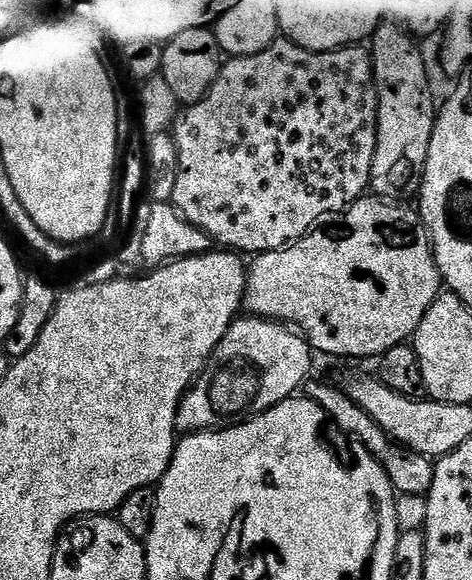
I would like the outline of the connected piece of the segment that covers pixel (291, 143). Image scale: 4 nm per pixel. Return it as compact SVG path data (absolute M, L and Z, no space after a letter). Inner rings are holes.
M279 40L270 49L259 54L249 64L242 64L239 70L227 69L214 83L210 93L193 103L190 110L181 115L172 127L172 137L178 153L178 175L172 205L187 222L200 228L219 247L230 252L257 256L273 250L284 250L294 242L299 242L315 229L329 214L341 215L350 209L359 198L370 190L373 157L378 143L378 89L374 83L374 60L369 49L355 44L341 50L316 54L312 50L300 48L289 40Z

